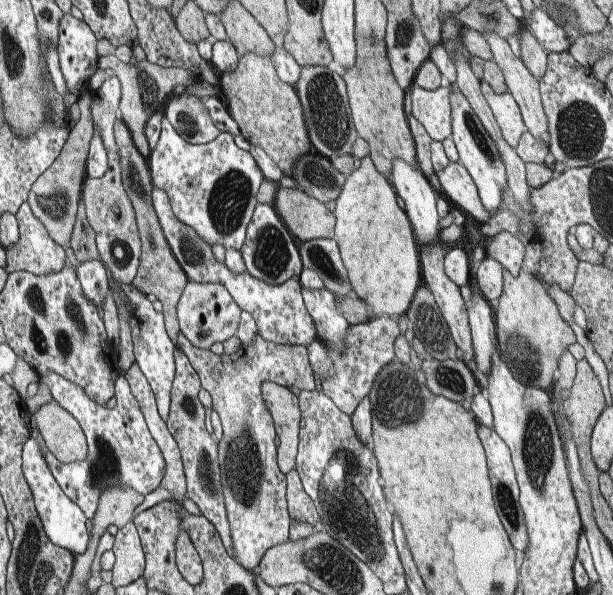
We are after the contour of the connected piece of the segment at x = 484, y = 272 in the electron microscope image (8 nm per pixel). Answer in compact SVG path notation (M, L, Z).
M488 256L478 264L475 281L478 282L478 288L480 288L484 298L494 308L498 306L498 298L503 294L503 276L505 273L505 268L496 262L496 259Z

